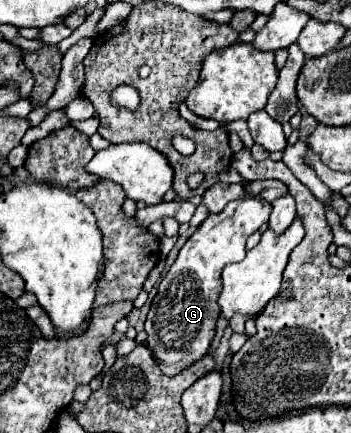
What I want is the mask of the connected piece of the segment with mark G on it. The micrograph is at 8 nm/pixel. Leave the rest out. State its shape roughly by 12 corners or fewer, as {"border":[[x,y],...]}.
{"border":[[256,194],[210,214],[178,252],[146,318],[164,374],[208,352],[222,268],[268,222]]}

